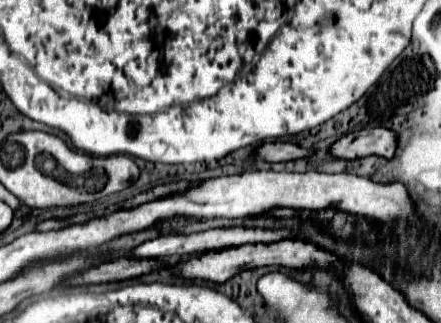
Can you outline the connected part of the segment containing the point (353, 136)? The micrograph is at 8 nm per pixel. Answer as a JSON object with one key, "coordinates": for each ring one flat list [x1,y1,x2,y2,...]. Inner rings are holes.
{"coordinates":[[375,127,347,133,345,137,331,145,329,153,337,159,359,159,367,155,381,155,391,159,395,147,397,147,395,133,385,127]]}

